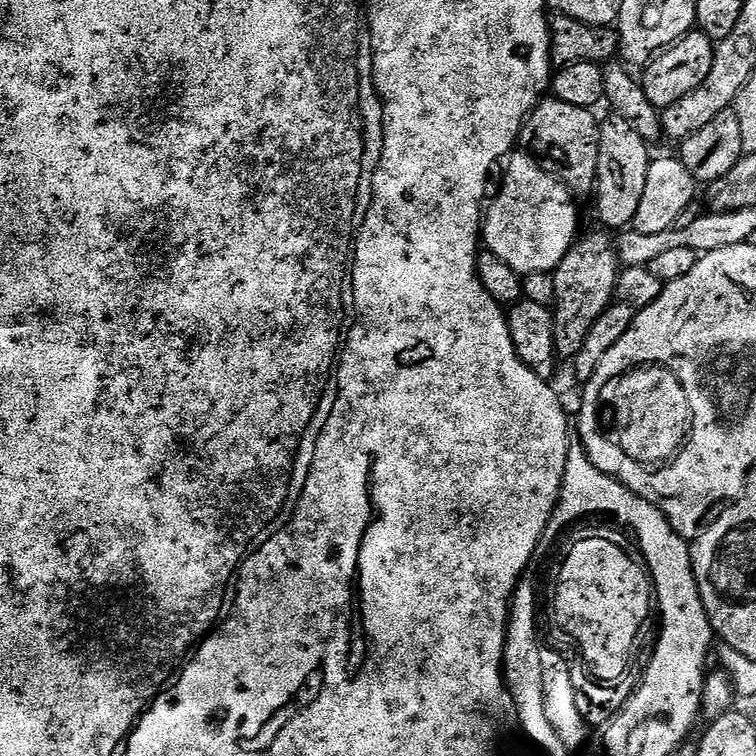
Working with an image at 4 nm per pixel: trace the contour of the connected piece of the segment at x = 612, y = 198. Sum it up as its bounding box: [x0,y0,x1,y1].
[596,114,653,230]

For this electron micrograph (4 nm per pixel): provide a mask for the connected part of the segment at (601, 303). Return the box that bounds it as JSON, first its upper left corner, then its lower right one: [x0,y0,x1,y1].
[552,231,622,358]

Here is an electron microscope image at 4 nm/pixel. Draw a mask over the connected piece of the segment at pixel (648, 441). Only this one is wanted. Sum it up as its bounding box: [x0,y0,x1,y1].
[596,360,688,476]

